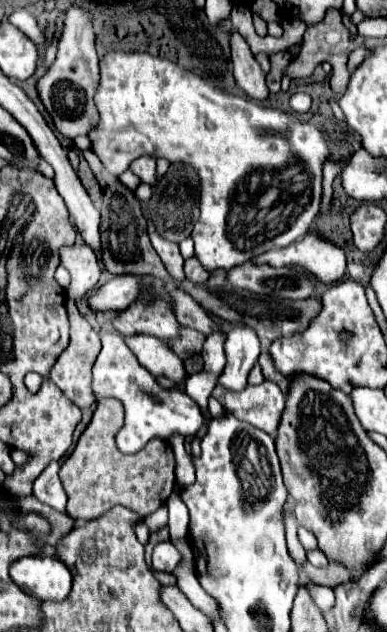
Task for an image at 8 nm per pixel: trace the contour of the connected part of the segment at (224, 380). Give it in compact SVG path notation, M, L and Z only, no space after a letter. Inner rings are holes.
M246 324L232 326L228 330L228 340L226 340L228 364L220 374L218 382L232 390L244 388L250 368L258 362L260 350L262 350L260 340L254 328L246 328Z

